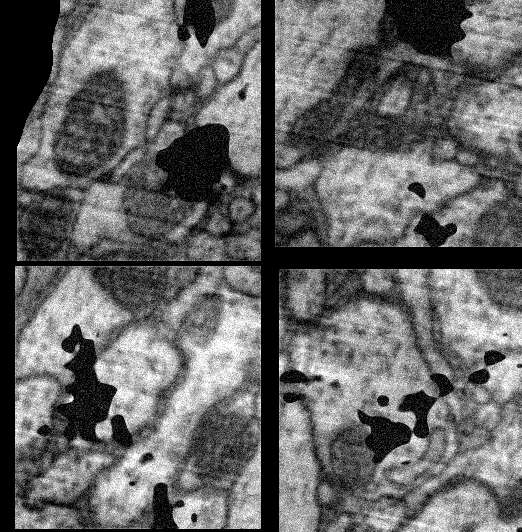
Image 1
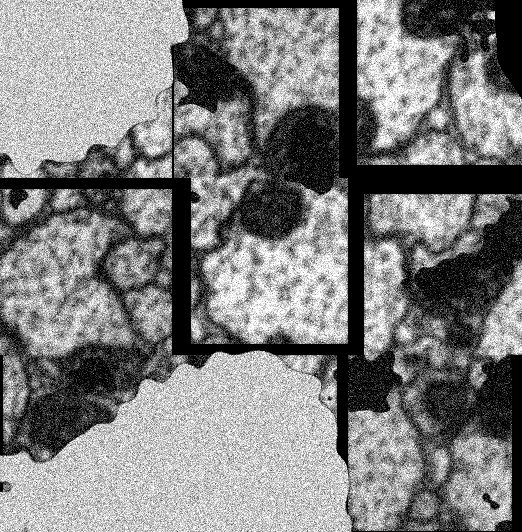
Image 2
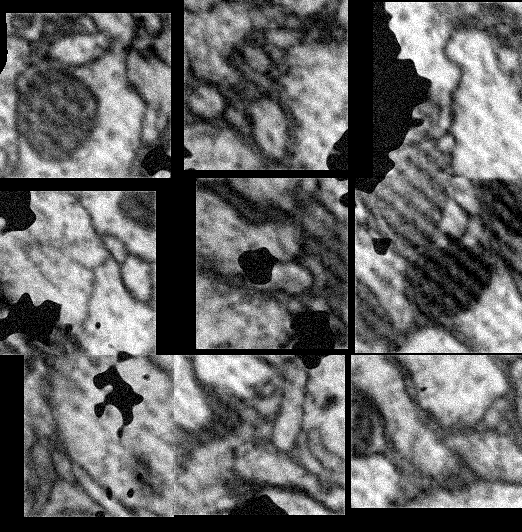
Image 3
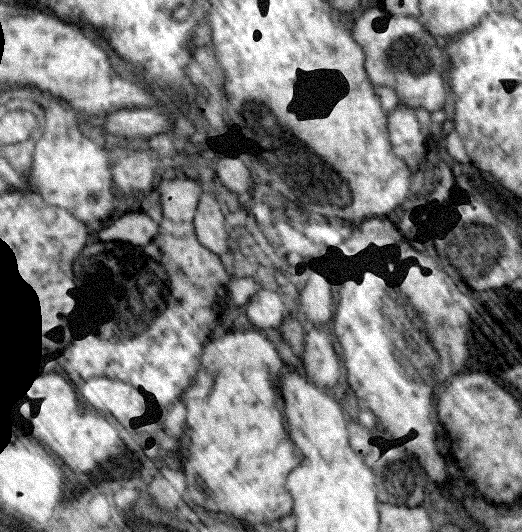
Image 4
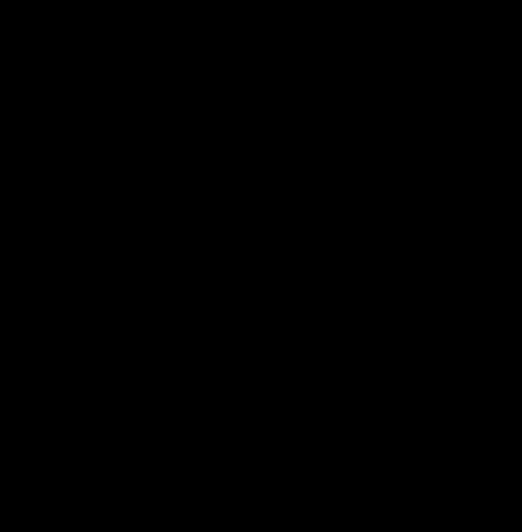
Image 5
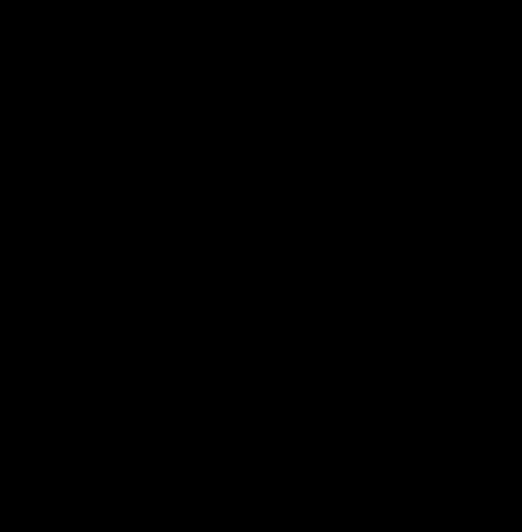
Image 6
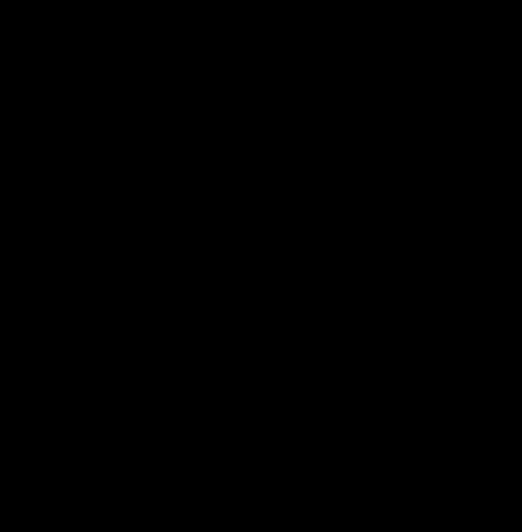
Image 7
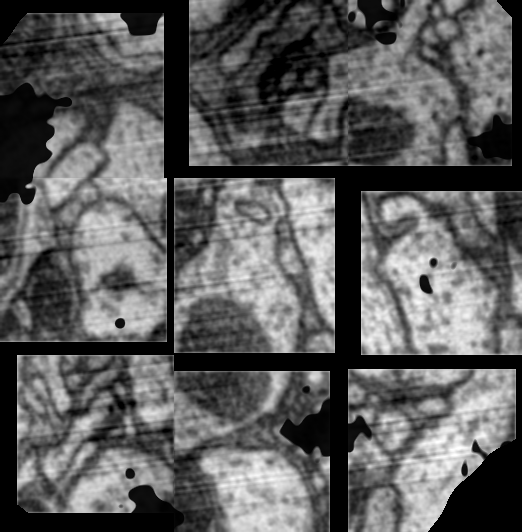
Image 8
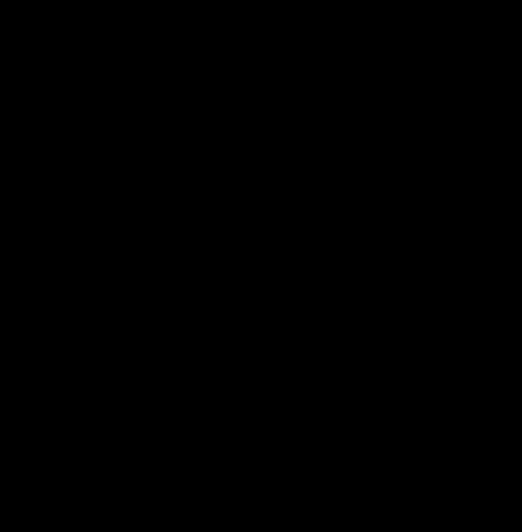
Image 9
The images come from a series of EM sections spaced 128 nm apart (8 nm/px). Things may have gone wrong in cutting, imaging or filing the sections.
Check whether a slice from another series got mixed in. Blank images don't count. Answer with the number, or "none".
2

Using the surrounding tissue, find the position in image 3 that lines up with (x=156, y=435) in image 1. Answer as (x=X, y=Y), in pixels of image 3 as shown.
(x=418, y=418)

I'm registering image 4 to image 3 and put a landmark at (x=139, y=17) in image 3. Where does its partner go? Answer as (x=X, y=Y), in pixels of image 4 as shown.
(x=211, y=205)

